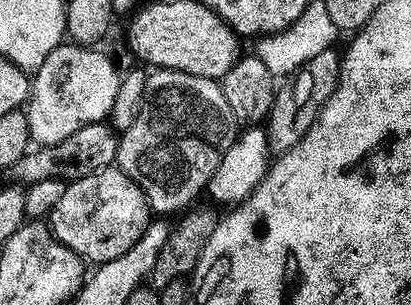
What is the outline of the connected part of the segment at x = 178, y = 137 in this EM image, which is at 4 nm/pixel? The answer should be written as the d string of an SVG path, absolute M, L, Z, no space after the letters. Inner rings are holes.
M167 67L154 69L146 76L146 92L142 98L142 112L136 117L136 121L128 130L121 132L118 140L117 166L121 167L122 172L127 175L133 183L138 185L138 188L146 194L146 200L150 202L151 212L158 211L176 211L181 212L183 209L189 208L191 204L198 198L197 195L207 190L210 178L216 173L216 169L220 165L222 158L231 154L234 141L240 134L240 124L238 118L232 113L232 109L228 105L228 101L222 92L222 84L219 80L209 79L208 77L196 77L192 73L184 73L183 71L173 71Z

